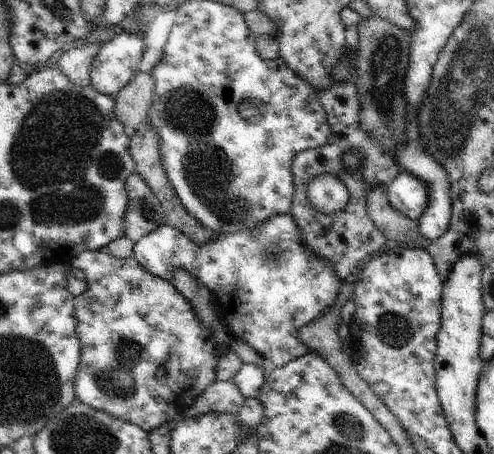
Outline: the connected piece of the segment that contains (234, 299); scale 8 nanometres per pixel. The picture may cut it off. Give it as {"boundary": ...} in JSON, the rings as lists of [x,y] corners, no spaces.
{"boundary":[[[291,213],[274,216],[250,232],[216,235],[214,240],[204,245],[196,244],[178,228],[164,225],[134,244],[132,258],[143,270],[168,281],[172,280],[176,267],[184,267],[190,271],[210,290],[213,295],[212,305],[221,323],[227,325],[229,334],[236,340],[248,342],[277,368],[284,367],[310,352],[299,340],[297,329],[320,317],[328,306],[335,305],[337,293],[343,282],[327,260],[303,247],[297,223]]]}

